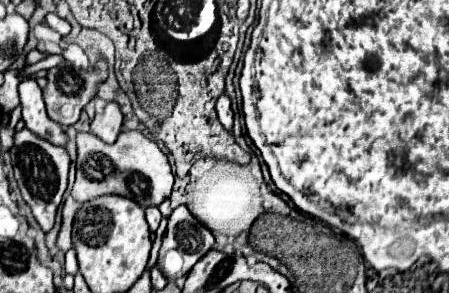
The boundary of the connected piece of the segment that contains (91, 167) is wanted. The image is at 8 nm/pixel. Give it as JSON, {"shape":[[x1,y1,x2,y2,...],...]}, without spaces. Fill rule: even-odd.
{"shape":[[130,130,122,132,114,144,104,144,90,132,80,132,76,136,78,144,78,160,76,160,76,182,72,188,72,196,82,204,94,200,96,196,118,194,124,198,136,200,140,208,160,206,172,192,174,174,170,170,170,162,166,154,158,148,158,144,146,138,142,132]]}

